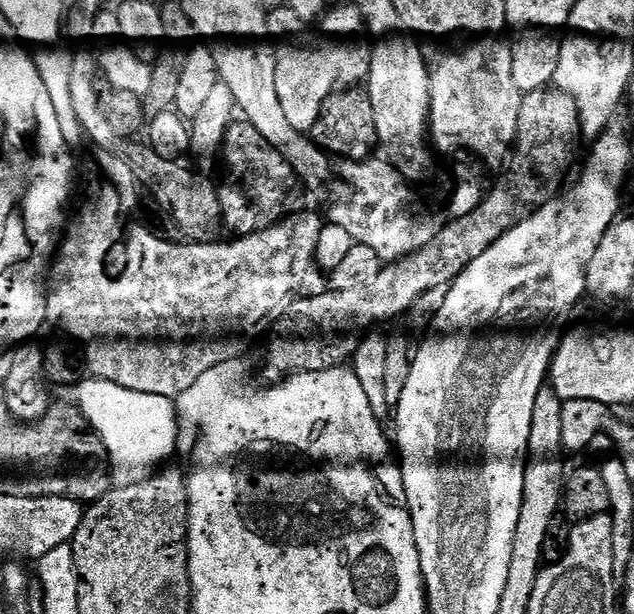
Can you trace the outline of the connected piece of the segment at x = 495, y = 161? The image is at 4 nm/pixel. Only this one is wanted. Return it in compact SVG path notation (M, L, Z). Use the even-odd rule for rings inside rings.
M479 42L460 54L447 54L439 63L430 67L429 96L431 105L435 108L435 127L429 130L429 134L439 134L439 143L434 146L443 156L451 156L456 152L468 150L476 154L483 162L491 166L502 167L508 161L515 145L517 136L517 115L521 112L521 100L523 93L517 88L511 71L511 47L504 42Z

